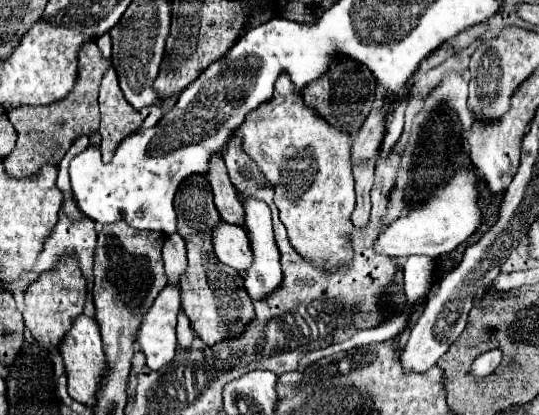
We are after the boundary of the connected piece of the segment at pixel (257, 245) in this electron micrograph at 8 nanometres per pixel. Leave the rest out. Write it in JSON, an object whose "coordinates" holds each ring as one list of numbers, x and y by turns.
{"coordinates":[[239,195,239,201,241,201,243,211,245,211,243,227,249,235,251,251,253,251,253,263,251,263,251,269,247,269,247,273,243,273,243,285,253,299,263,299,271,291,275,291,281,285,281,279,283,279,281,265,279,265,279,251,275,247,273,229,271,229,271,209,265,201,259,201,259,199,253,199,253,197]]}

